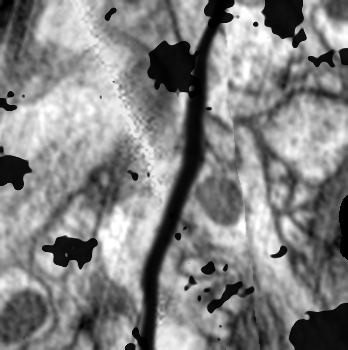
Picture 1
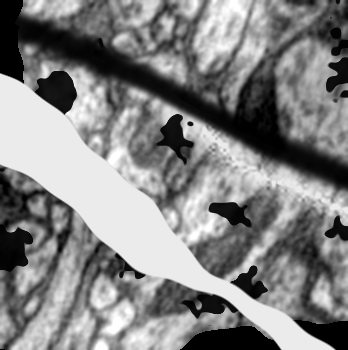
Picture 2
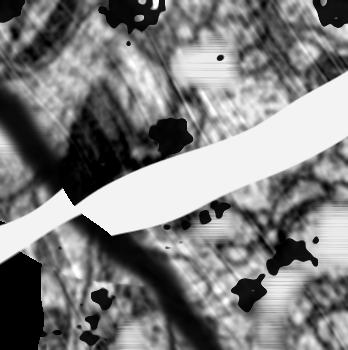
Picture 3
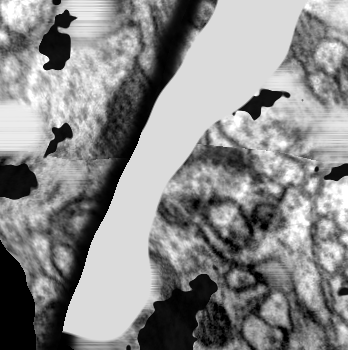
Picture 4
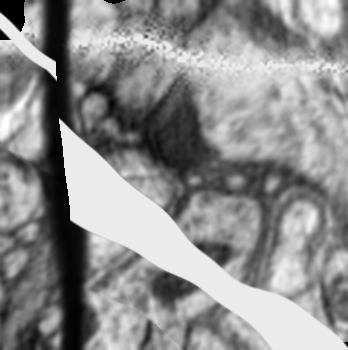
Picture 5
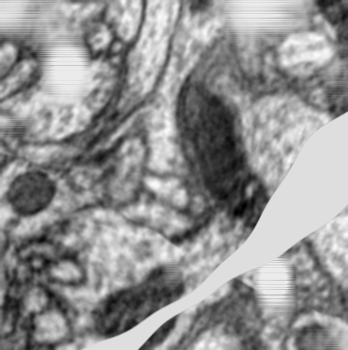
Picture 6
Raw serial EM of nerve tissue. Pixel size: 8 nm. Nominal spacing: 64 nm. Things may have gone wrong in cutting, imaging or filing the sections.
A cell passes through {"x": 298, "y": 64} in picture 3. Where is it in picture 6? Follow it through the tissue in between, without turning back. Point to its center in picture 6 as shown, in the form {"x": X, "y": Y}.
{"x": 5, "y": 55}

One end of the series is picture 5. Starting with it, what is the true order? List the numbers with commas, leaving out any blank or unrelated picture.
5, 3, 4, 2, 1, 6

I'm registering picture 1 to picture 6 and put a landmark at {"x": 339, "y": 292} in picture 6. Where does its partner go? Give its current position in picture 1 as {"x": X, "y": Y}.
{"x": 33, "y": 245}

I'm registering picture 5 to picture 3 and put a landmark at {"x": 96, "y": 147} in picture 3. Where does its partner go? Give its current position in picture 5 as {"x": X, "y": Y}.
{"x": 172, "y": 133}

